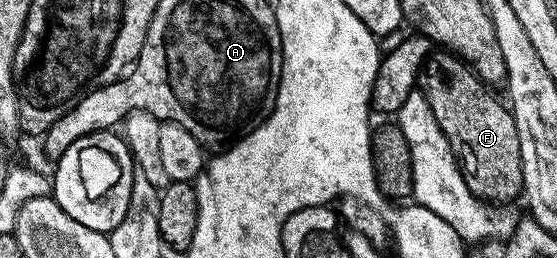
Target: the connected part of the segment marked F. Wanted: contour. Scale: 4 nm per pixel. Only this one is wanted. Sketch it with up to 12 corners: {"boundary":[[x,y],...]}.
{"boundary":[[431,53],[416,86],[471,192],[519,197],[520,132],[461,58]]}

